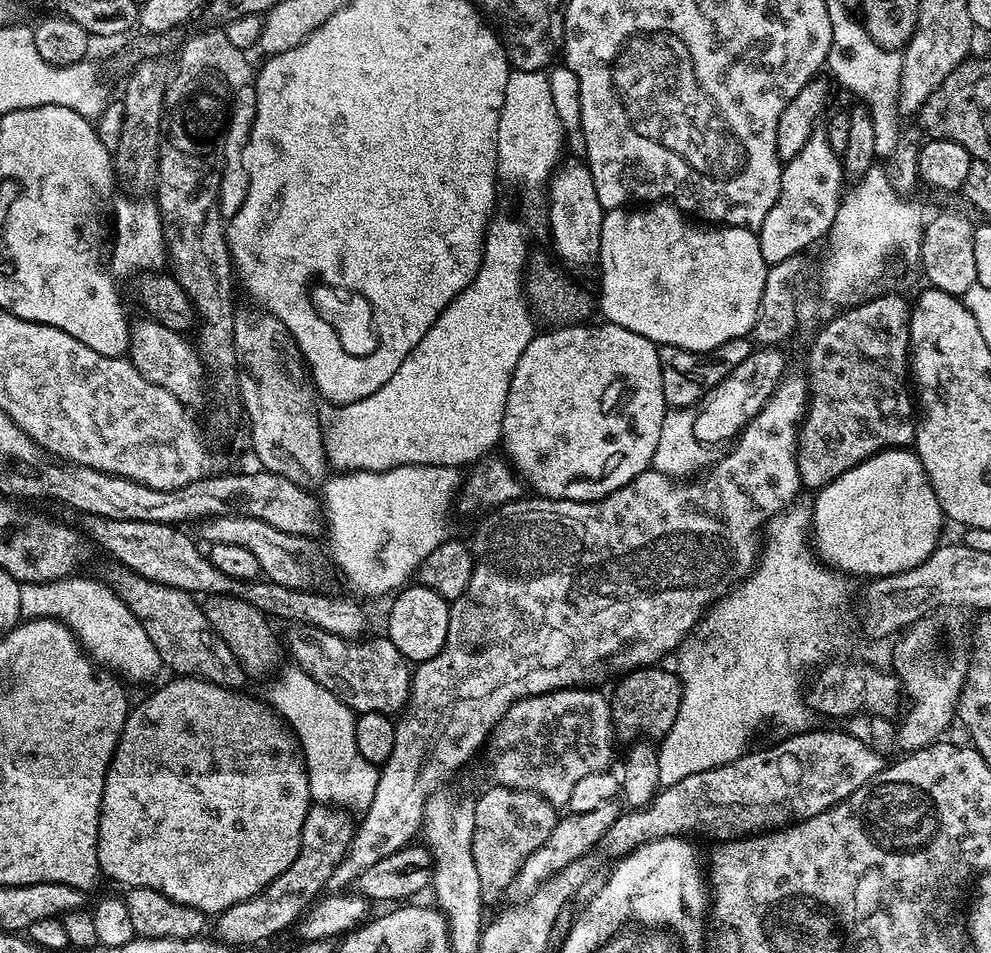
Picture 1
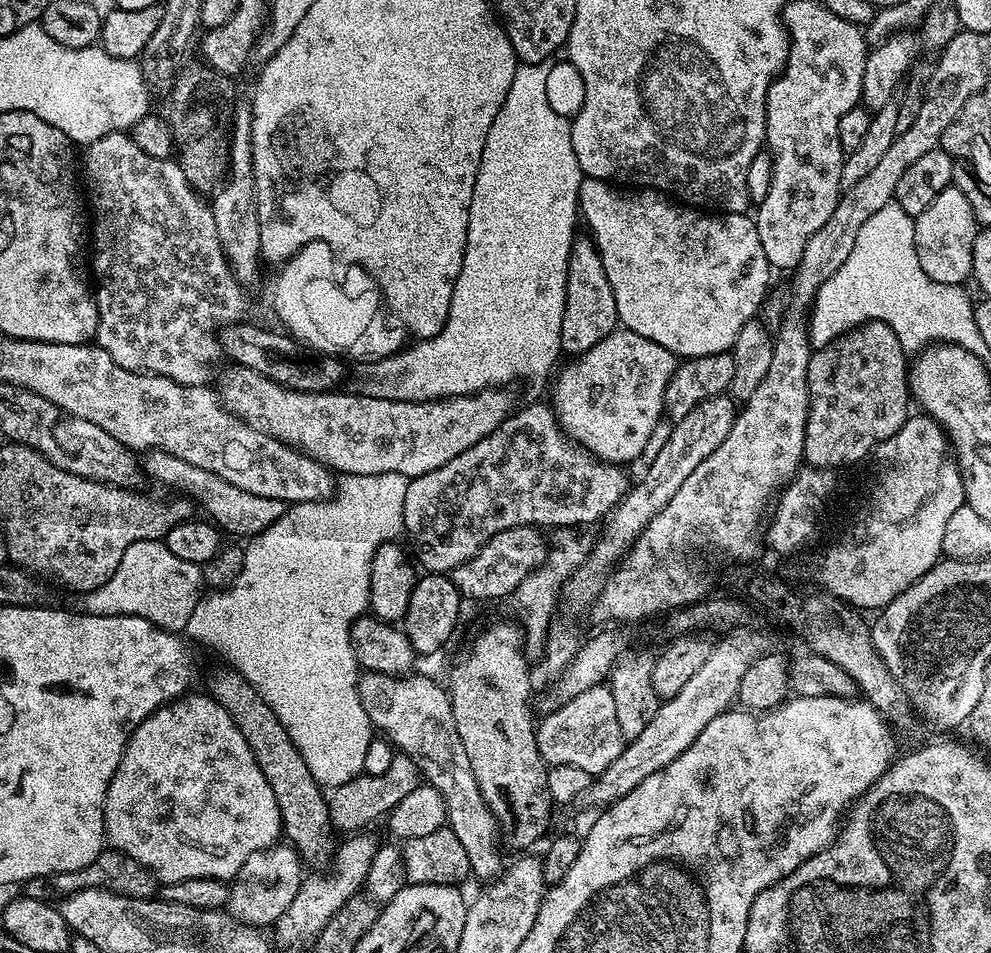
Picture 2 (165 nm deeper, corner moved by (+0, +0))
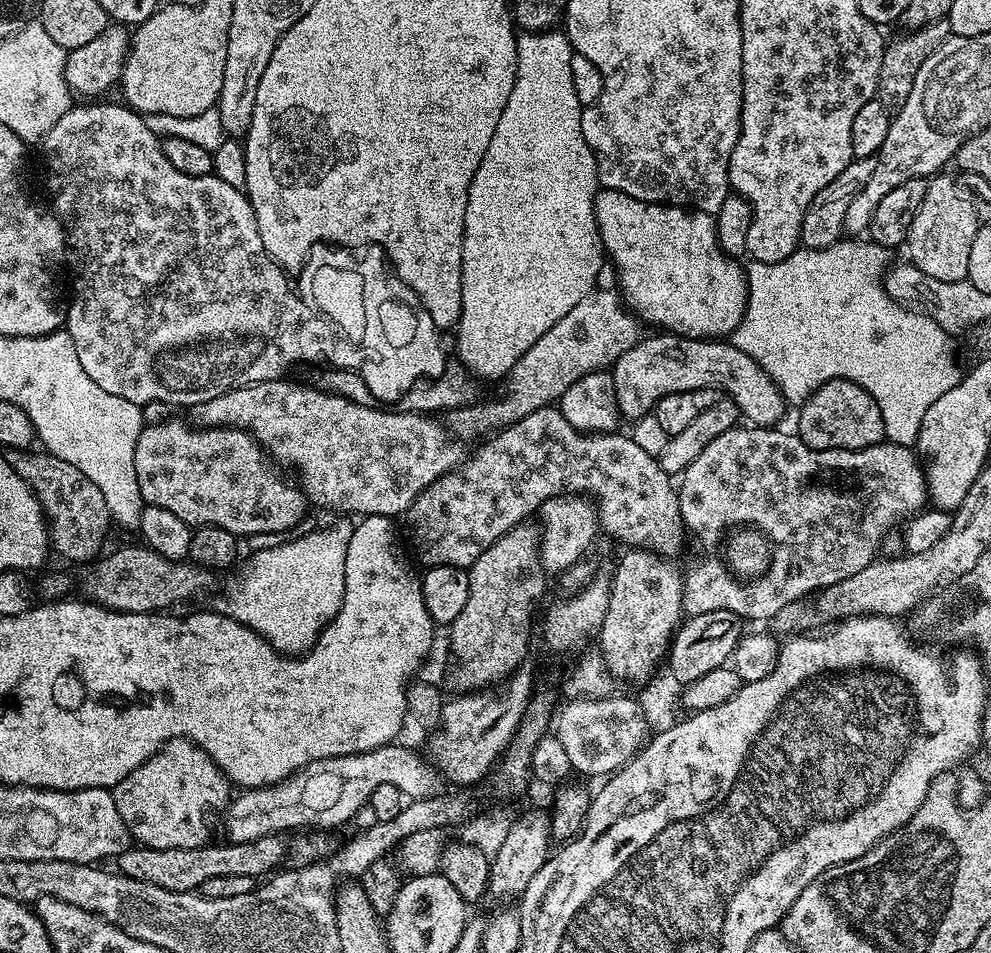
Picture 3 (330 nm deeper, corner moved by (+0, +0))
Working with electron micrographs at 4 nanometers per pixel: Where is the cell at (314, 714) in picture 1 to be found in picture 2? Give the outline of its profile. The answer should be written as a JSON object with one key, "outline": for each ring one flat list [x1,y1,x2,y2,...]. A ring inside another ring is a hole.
{"outline":[[378,474,377,476,344,476,341,481,341,484,339,481,335,485,334,495,331,498,291,505,277,521,249,539,244,548,242,573,227,588,209,593,210,596,201,597,193,613,190,614,184,631,187,637,189,635,198,642,216,648,217,652,229,663,227,665,244,677,255,692,272,707,272,713,278,718,280,725,288,730,288,737,292,739,292,745,304,759,306,770,324,790,342,786,364,772,366,746,370,746,370,742,374,739,372,719,368,717,360,701,358,665,352,649,350,629,353,622,365,615,369,609,372,593,372,559,375,558,376,551,383,544,395,541,397,539,395,536,398,534,400,536,404,532,403,507,410,480,409,477,402,474]]}

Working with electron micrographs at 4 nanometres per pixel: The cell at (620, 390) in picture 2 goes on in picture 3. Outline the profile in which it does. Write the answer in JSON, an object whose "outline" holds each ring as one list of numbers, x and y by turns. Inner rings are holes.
{"outline":[[675,334,656,335,660,336,637,340,636,345,623,352,610,369,616,391,616,405,625,421,635,422,649,415,655,409,657,400,666,394,719,386,725,388,723,391,737,404,739,415,749,425,779,425,786,409,784,395,771,377,765,374,762,366,750,358,750,354,742,354,742,350,720,338,690,340]]}

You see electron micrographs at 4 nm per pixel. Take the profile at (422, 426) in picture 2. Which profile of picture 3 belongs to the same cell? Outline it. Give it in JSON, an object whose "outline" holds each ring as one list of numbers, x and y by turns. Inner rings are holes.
{"outline":[[600,291,588,292,586,298,570,310,570,314,558,318,558,322,554,322,554,326,550,326,550,330,546,330,546,334,542,334,542,338,538,338,538,342,534,342,522,358,518,358,516,365,503,377,504,393,497,400,484,398,474,404,451,409,446,419,451,435,464,441,486,432,492,434,526,418,526,414,534,414,534,410,555,405,560,396,578,382,578,378,588,372,611,369,623,352,636,345,642,336,641,325,634,319,633,313,626,310,615,291]]}

